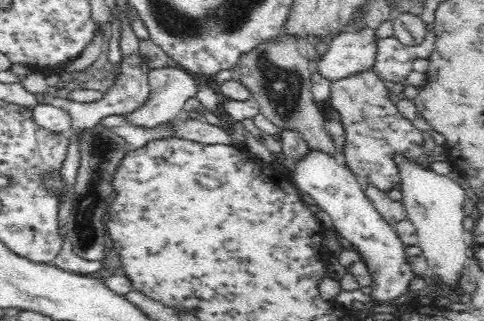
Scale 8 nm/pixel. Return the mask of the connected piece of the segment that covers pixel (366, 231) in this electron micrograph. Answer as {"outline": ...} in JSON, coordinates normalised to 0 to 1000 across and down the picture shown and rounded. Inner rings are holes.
{"outline":[[[640,470],[610,511],[601,564],[622,601],[638,604],[655,629],[653,651],[684,673],[694,723],[736,769],[746,816],[758,826],[775,869],[775,891],[762,913],[781,947],[810,947],[841,910],[857,860],[851,829],[843,822],[839,760],[773,645],[769,623],[750,592],[746,558],[719,523],[705,489]]]}

